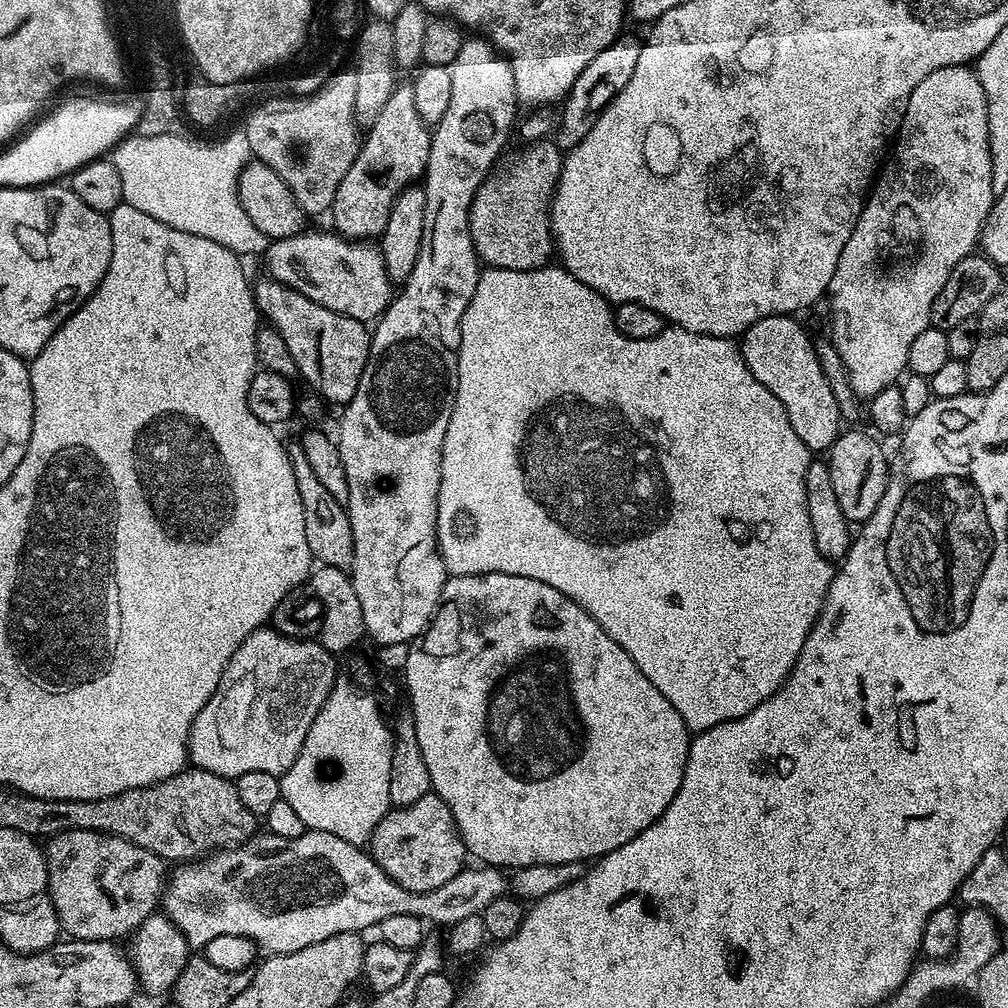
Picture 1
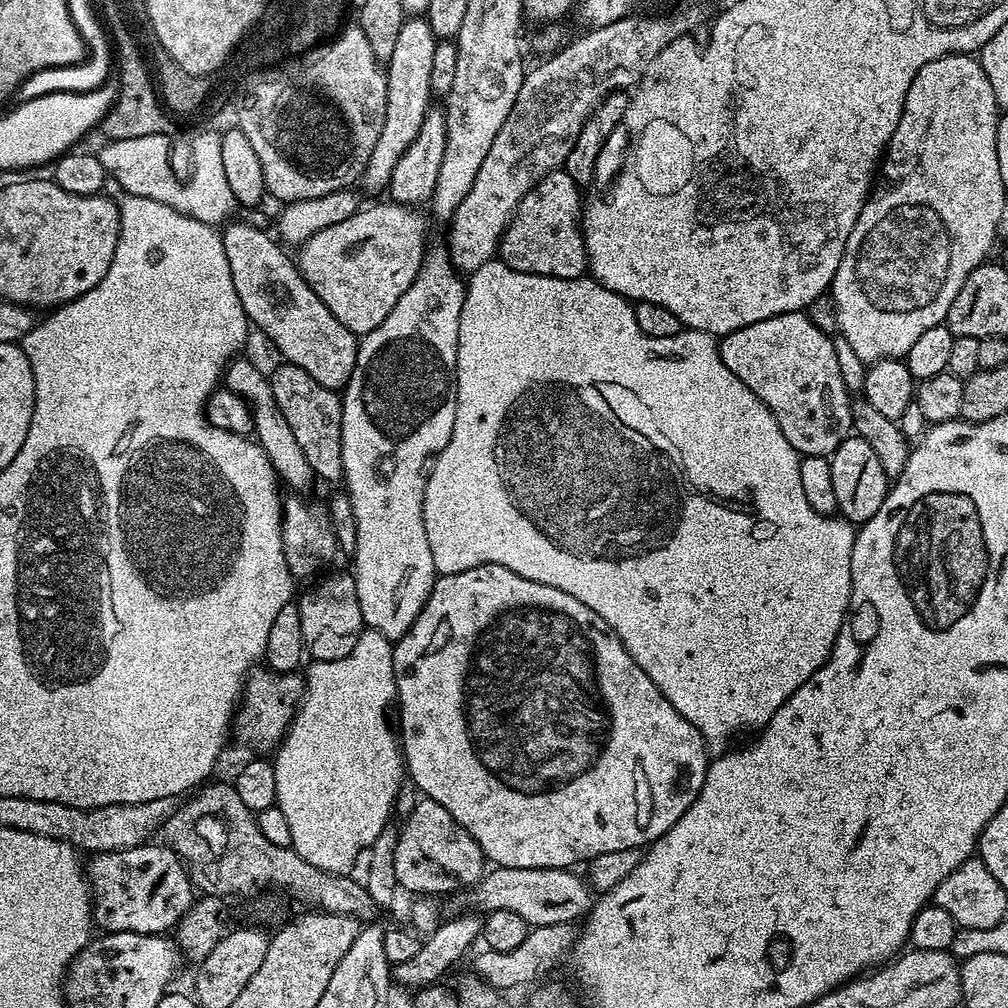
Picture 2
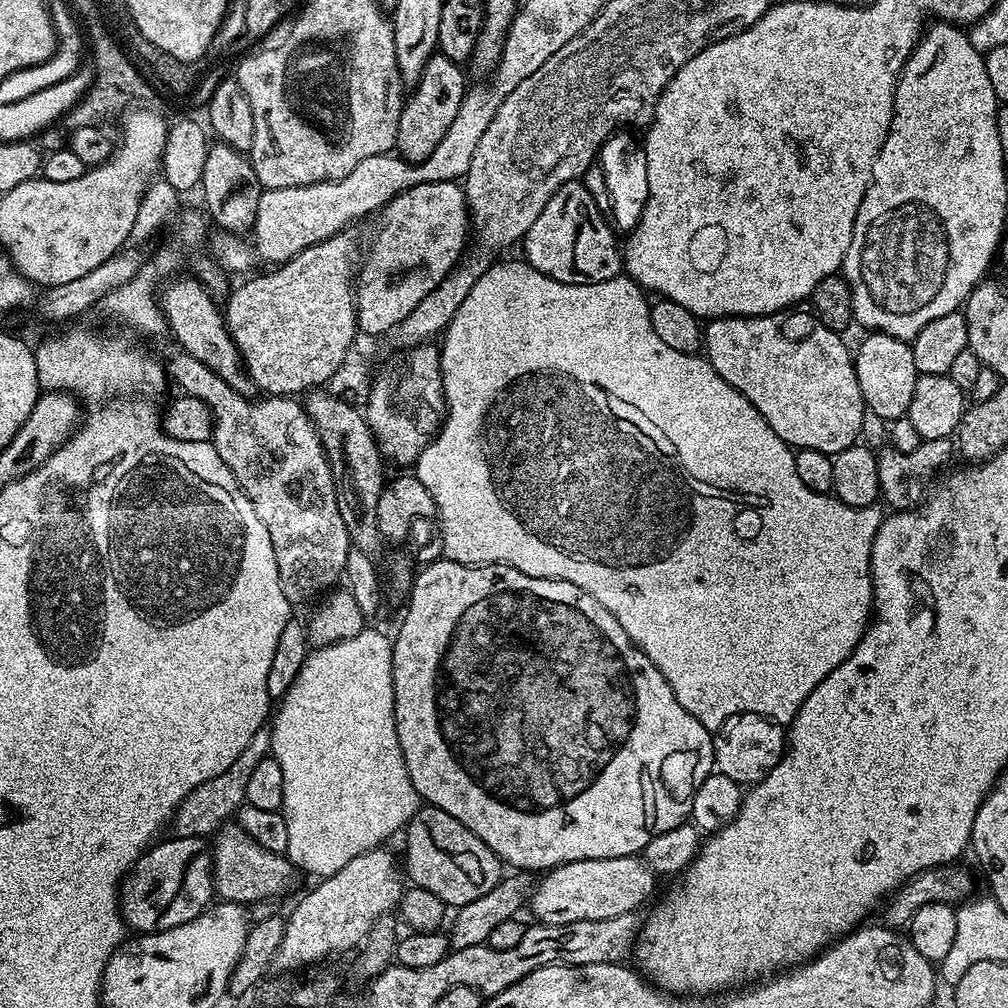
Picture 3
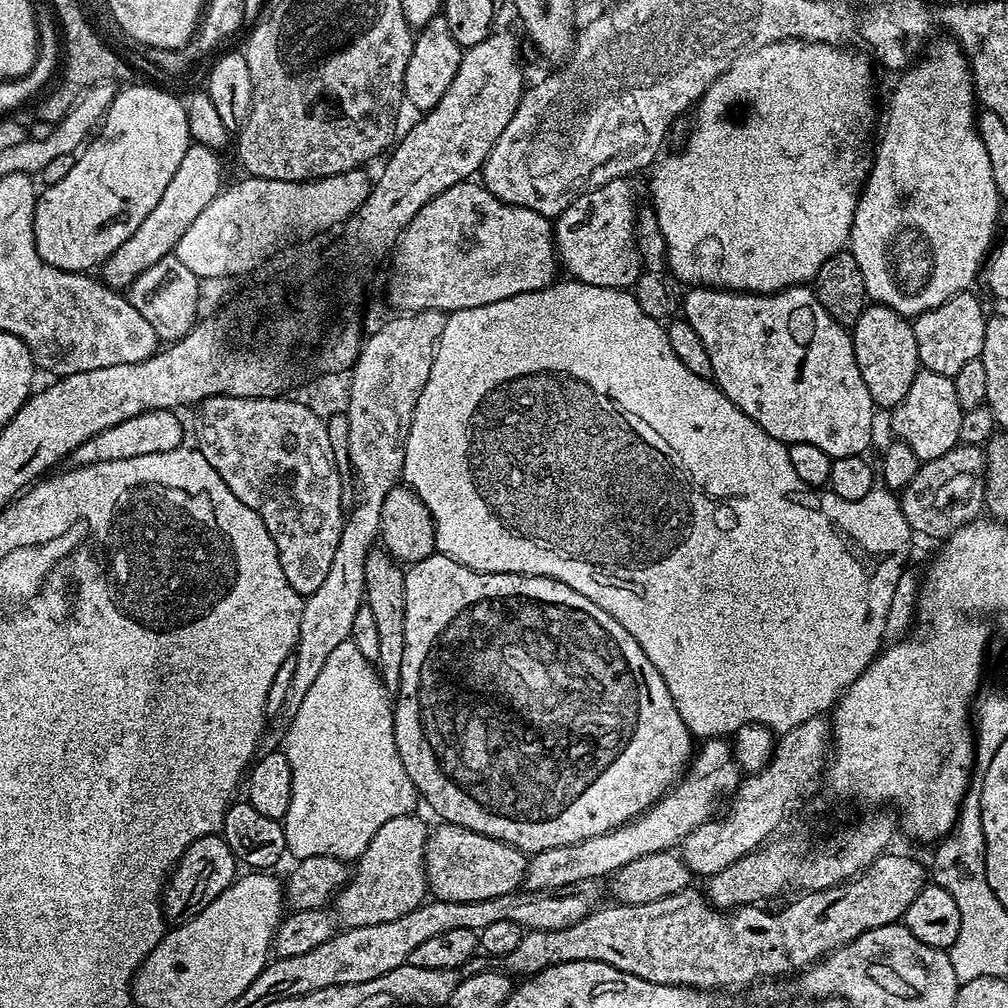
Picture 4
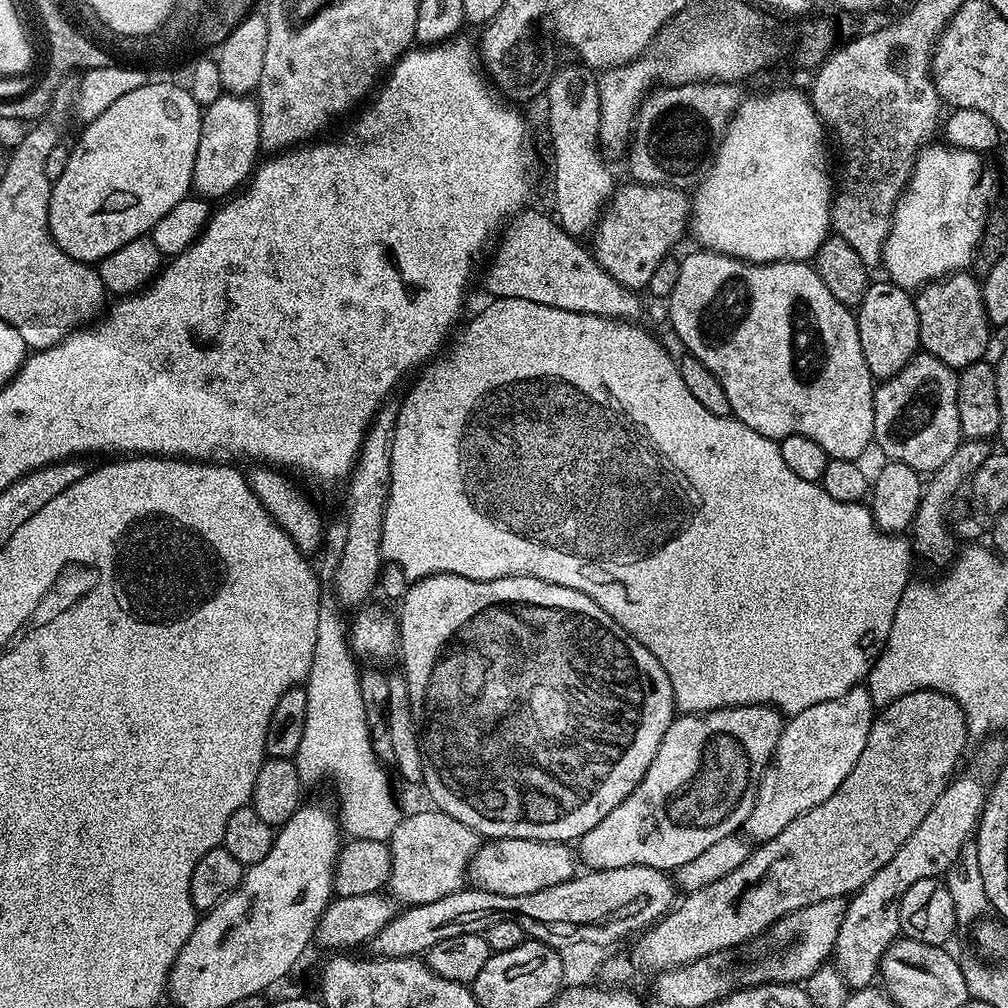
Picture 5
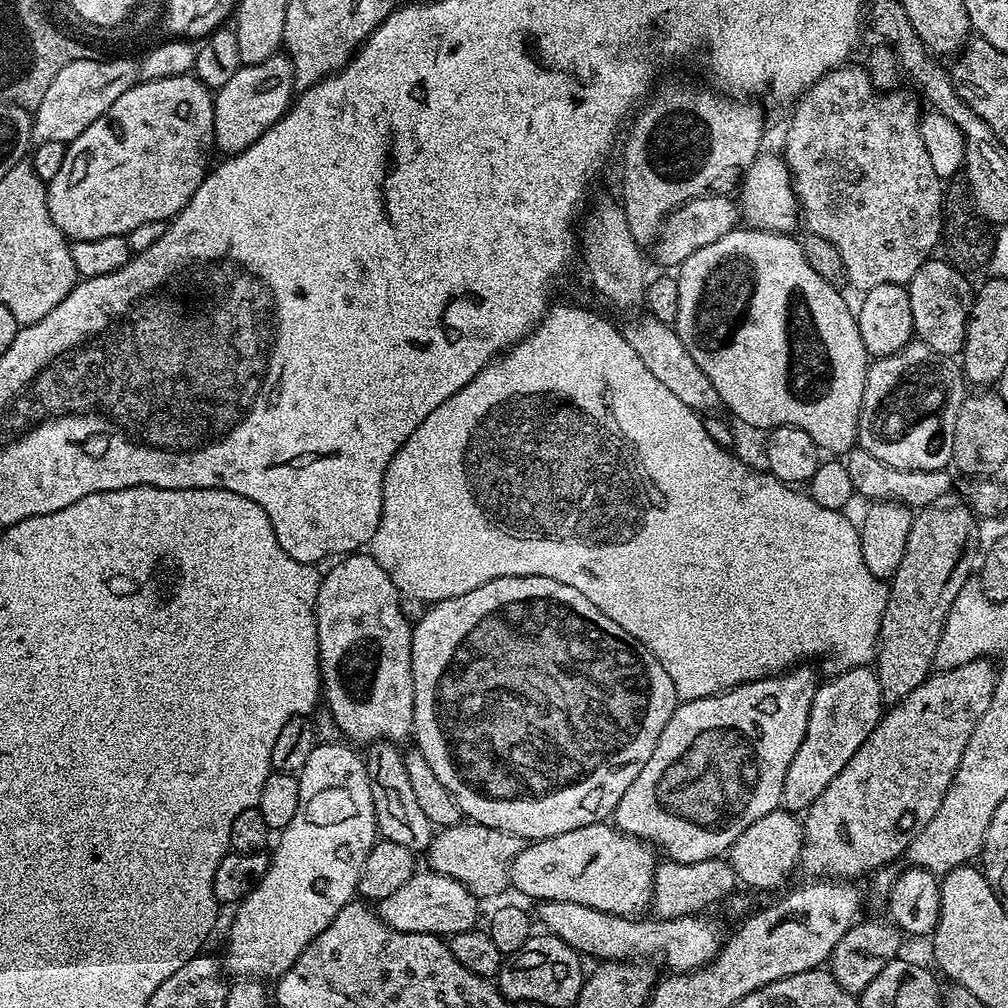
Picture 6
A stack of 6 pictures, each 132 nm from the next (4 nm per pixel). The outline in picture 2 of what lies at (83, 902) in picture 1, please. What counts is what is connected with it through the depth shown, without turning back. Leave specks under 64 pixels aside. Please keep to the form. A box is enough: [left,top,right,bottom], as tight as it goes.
[86,842,194,936]

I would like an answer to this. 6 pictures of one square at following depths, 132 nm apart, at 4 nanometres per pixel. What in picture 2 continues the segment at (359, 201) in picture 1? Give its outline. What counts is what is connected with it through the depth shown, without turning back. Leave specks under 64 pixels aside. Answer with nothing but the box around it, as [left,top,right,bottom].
[362,19,437,193]

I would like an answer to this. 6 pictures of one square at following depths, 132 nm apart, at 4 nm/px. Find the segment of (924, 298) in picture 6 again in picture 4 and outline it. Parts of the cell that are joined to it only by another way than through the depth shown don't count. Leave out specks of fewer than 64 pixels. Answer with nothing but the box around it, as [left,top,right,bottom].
[912,290,988,377]

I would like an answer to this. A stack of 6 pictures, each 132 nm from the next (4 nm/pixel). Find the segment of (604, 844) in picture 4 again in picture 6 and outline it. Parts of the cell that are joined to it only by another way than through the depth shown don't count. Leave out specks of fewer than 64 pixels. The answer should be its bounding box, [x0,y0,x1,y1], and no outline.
[614,667,818,864]

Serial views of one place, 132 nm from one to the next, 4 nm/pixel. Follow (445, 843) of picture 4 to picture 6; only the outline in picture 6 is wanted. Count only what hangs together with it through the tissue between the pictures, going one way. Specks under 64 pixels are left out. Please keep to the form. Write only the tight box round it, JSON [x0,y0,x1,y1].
[510,822,658,918]

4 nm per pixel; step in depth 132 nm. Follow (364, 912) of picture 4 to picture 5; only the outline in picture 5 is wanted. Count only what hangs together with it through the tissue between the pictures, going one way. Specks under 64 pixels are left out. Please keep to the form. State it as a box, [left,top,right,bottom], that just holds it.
[387,810,482,906]

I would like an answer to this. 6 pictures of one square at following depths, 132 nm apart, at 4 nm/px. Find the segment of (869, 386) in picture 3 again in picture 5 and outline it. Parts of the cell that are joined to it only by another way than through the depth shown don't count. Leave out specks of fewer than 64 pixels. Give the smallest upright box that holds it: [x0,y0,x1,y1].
[854,278,920,381]

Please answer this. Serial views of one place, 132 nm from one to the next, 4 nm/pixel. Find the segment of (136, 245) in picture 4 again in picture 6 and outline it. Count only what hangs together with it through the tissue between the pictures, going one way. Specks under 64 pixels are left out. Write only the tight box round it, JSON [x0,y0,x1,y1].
[214,54,294,154]

